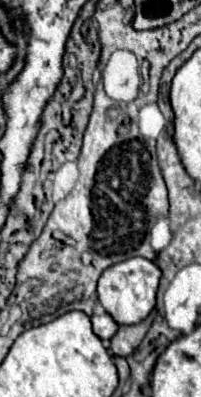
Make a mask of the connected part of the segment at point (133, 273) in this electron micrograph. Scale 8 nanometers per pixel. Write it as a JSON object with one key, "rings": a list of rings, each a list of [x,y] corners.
{"rings":[[[132,257],[122,263],[116,263],[108,267],[100,279],[98,279],[98,299],[102,307],[112,315],[112,319],[118,325],[134,325],[138,321],[144,321],[156,303],[156,291],[162,271],[154,261],[148,261],[144,257]]]}

